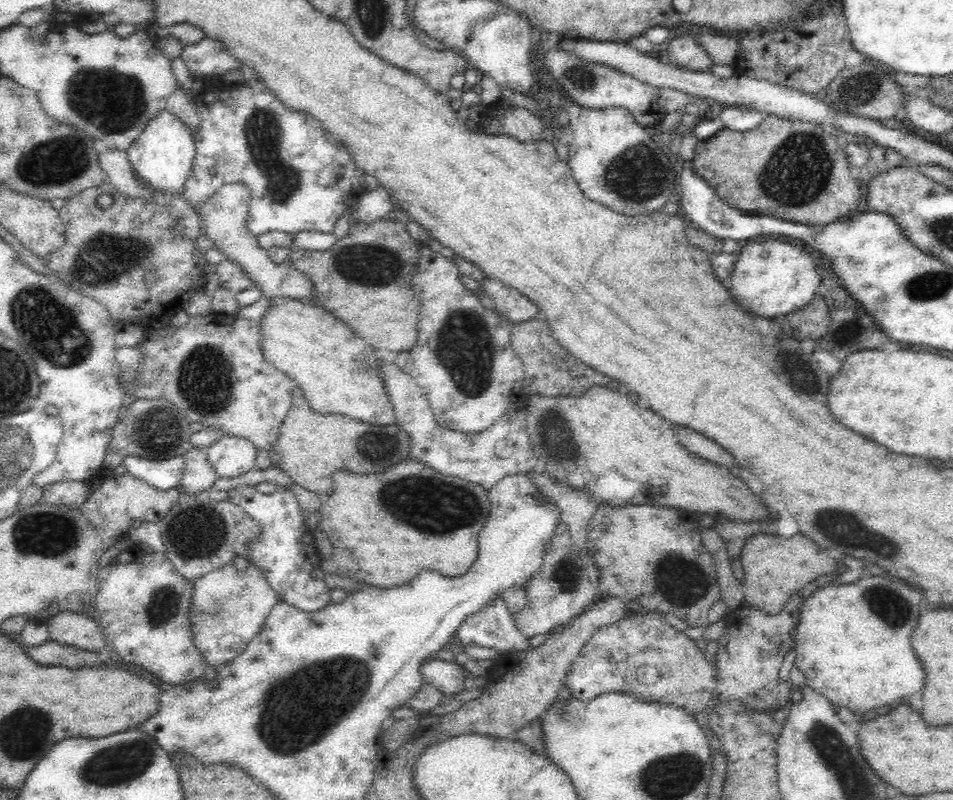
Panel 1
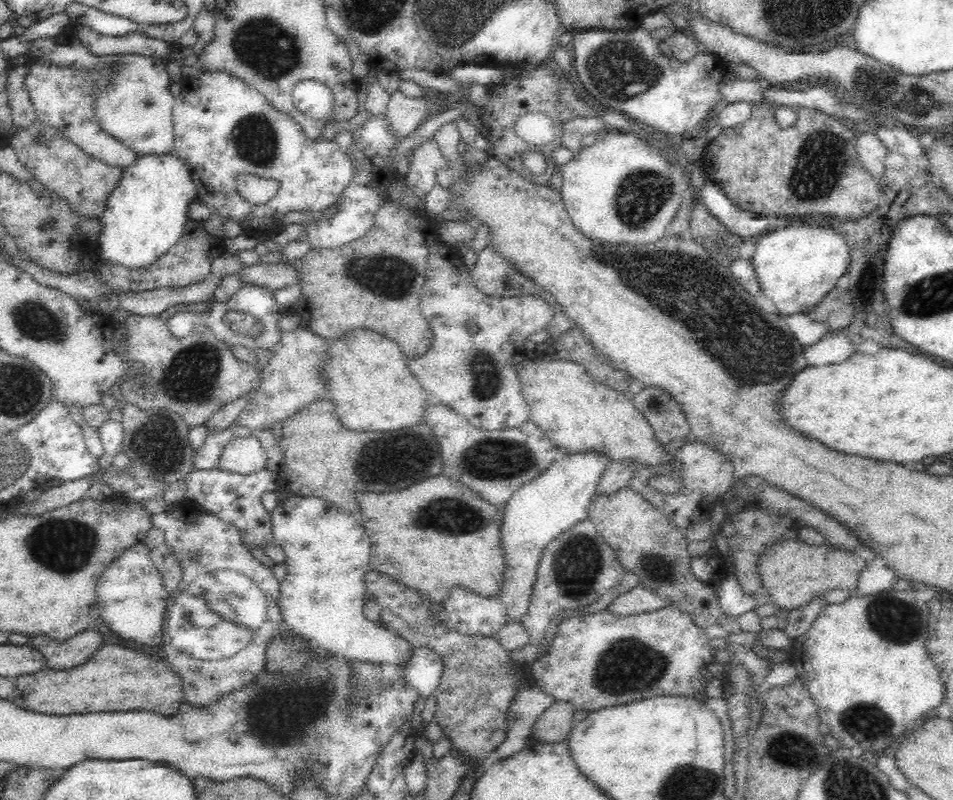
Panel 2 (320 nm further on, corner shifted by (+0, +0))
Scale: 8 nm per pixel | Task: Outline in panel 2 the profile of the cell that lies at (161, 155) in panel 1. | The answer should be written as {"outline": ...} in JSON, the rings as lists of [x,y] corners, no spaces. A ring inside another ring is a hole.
{"outline":[[[173,153],[164,155],[144,155],[143,158],[137,158],[133,165],[123,167],[123,175],[118,181],[117,187],[114,188],[109,196],[109,199],[107,200],[104,214],[99,217],[99,222],[101,223],[101,231],[97,238],[99,252],[98,254],[94,254],[92,258],[96,258],[96,256],[98,256],[100,259],[99,261],[90,261],[88,267],[91,267],[91,265],[104,265],[104,267],[107,267],[108,265],[122,265],[124,269],[143,269],[149,267],[152,263],[156,263],[162,255],[166,254],[170,248],[172,248],[178,242],[178,240],[181,239],[181,236],[185,232],[186,221],[189,219],[188,214],[186,213],[188,212],[188,204],[190,204],[190,202],[196,198],[197,185],[195,185],[194,181],[192,180],[190,169]]]}

